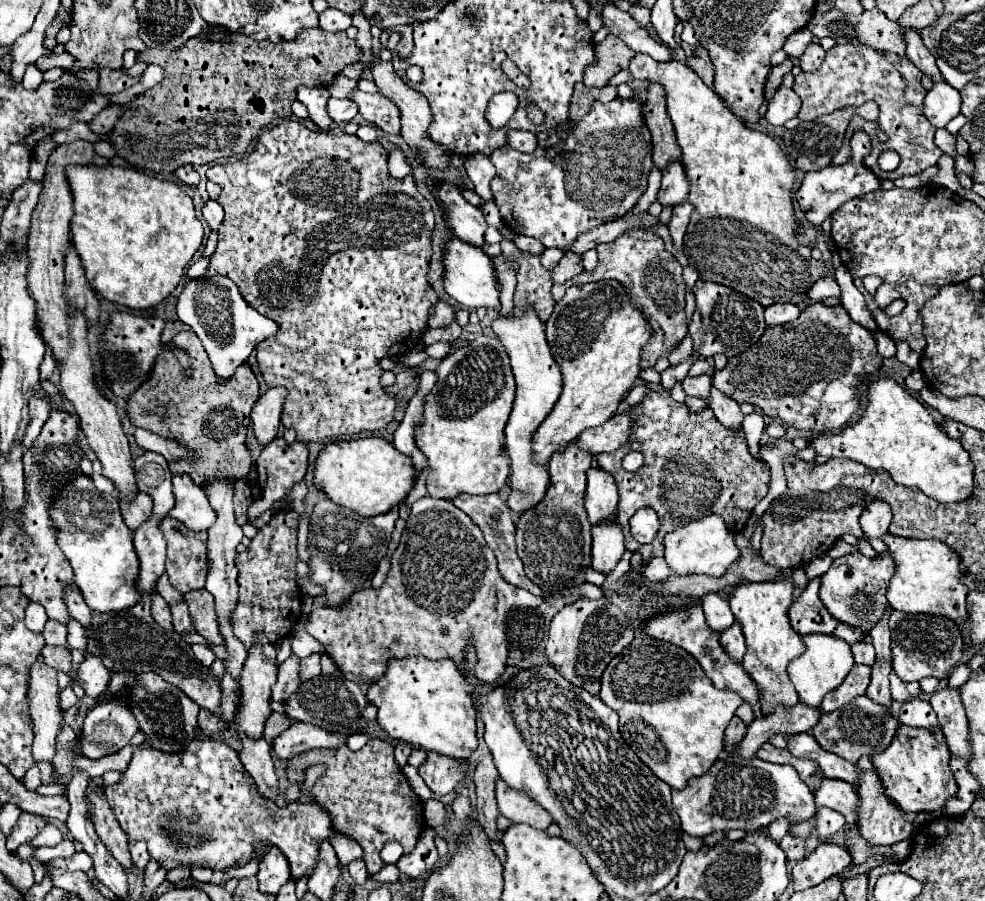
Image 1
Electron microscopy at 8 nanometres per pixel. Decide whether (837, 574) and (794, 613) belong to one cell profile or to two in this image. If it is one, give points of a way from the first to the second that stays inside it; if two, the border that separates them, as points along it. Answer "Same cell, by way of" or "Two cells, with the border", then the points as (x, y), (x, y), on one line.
Two cells, with the border (820, 579), (819, 596), (827, 612), (835, 620), (859, 629), (866, 638)

